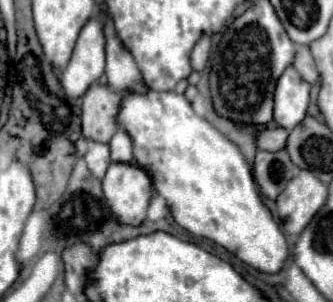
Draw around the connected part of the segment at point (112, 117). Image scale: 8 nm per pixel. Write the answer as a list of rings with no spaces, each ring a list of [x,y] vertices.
[[[92,85],[82,97],[82,135],[86,139],[108,143],[116,133],[116,115],[120,95],[106,85]]]

